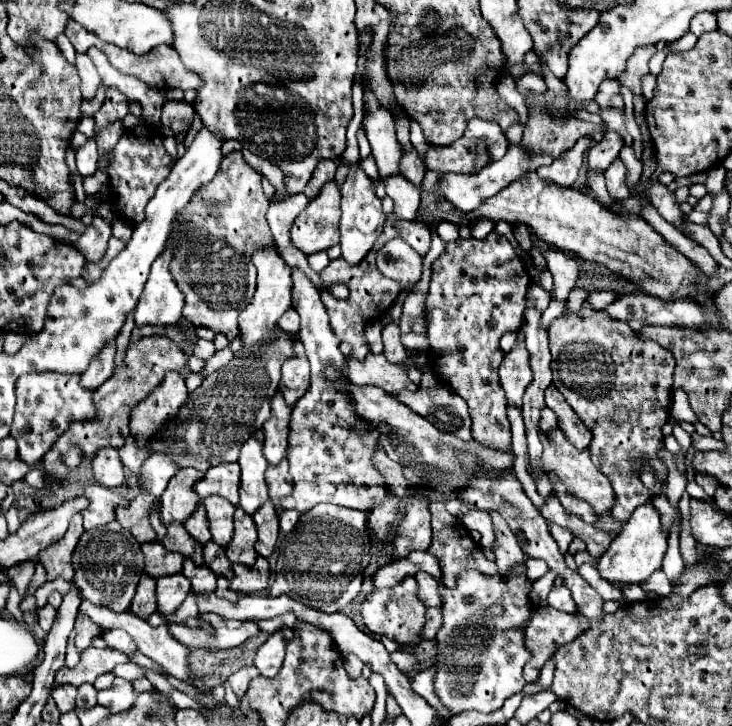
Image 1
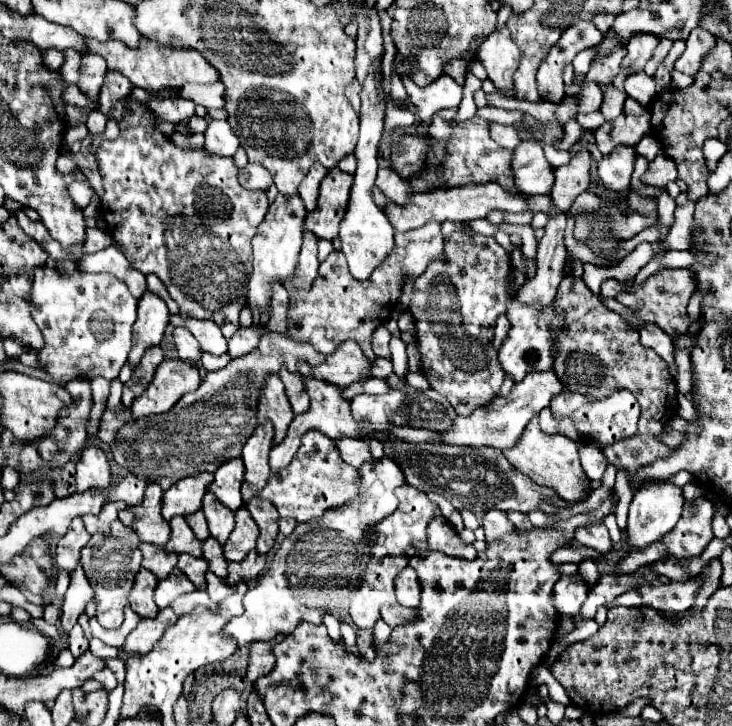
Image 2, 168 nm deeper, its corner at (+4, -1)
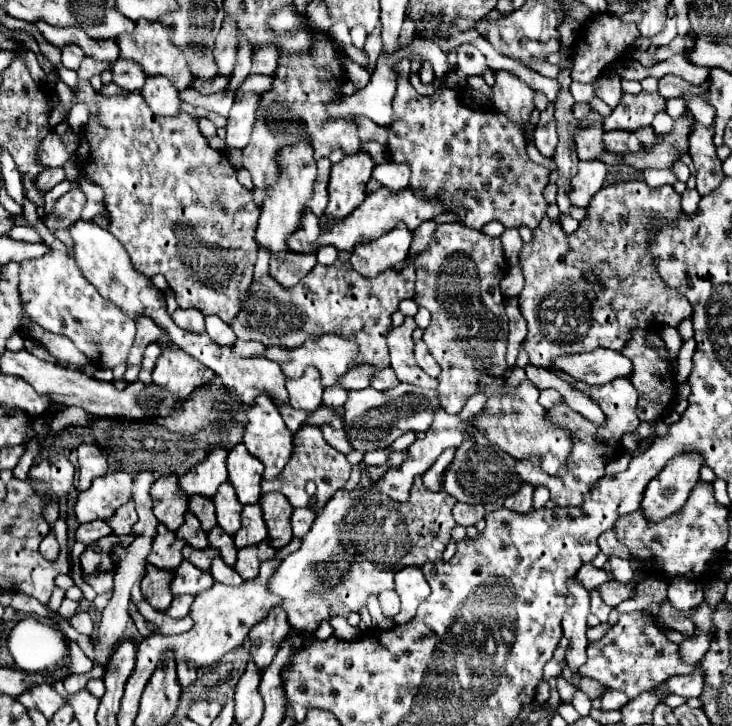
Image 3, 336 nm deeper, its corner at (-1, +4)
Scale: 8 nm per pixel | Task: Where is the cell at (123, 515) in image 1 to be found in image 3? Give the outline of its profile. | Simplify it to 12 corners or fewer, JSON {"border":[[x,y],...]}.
{"border":[[178,477],[154,481],[150,497],[154,515],[176,531],[188,505]]}

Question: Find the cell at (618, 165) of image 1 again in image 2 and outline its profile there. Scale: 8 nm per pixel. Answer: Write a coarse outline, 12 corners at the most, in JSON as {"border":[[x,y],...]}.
{"border":[[617,146],[599,162],[611,190],[627,190],[635,170],[635,146]]}

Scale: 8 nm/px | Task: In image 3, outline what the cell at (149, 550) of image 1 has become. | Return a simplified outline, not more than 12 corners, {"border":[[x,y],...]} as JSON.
{"border":[[158,525],[148,563],[174,571],[186,541]]}

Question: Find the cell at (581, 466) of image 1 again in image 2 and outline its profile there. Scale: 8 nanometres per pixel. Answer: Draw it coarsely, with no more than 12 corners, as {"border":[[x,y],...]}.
{"border":[[533,418],[503,456],[539,486],[577,502],[591,486],[577,442]]}

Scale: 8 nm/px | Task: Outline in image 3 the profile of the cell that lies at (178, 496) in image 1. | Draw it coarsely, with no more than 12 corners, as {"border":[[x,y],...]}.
{"border":[[226,449],[210,455],[180,477],[180,489],[212,497],[228,479]]}

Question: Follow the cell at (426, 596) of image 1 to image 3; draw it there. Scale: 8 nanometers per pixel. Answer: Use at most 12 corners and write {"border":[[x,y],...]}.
{"border":[[422,569],[396,571],[402,609],[394,623],[408,623],[430,587]]}

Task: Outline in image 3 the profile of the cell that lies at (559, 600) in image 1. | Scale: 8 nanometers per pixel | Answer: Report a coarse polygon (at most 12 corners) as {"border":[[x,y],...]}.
{"border":[[582,565],[580,577],[584,589],[592,591],[610,581],[606,571]]}

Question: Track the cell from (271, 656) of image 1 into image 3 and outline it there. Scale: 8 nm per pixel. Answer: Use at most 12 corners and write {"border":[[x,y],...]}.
{"border":[[274,607],[250,629],[250,655],[258,669],[272,663],[290,635],[286,613]]}

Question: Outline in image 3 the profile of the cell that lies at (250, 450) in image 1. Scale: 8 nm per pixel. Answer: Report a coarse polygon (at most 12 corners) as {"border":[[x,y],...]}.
{"border":[[264,395],[248,409],[244,445],[264,465],[268,481],[292,455],[274,401]]}

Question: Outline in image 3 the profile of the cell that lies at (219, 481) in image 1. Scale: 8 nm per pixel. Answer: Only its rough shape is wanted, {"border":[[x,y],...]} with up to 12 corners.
{"border":[[238,443],[228,481],[242,505],[258,503],[264,465]]}

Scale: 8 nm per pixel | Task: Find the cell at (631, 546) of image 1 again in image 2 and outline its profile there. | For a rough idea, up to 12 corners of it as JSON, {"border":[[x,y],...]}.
{"border":[[669,480],[643,484],[629,506],[629,542],[665,536],[683,508]]}

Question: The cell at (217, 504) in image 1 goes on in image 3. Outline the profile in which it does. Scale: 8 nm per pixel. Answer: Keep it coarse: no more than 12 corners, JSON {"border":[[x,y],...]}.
{"border":[[230,483],[214,495],[218,527],[228,535],[240,529],[242,505]]}

